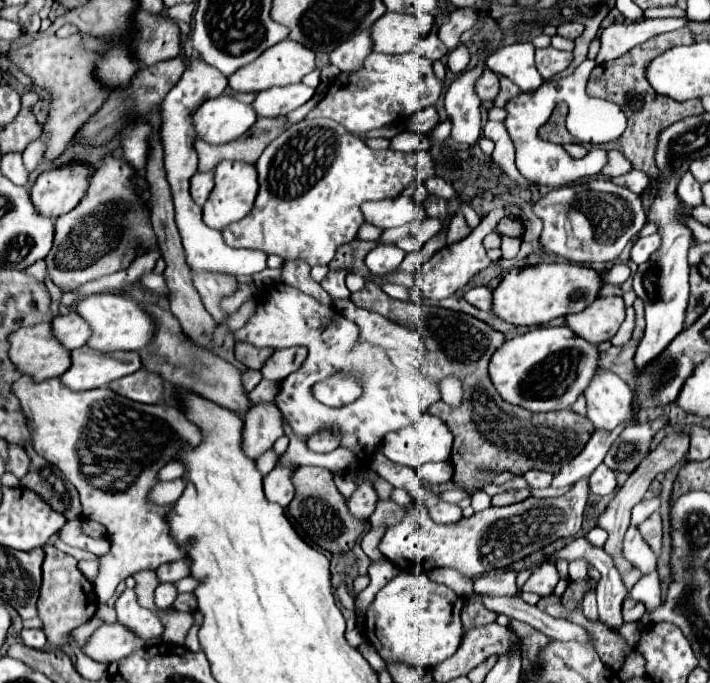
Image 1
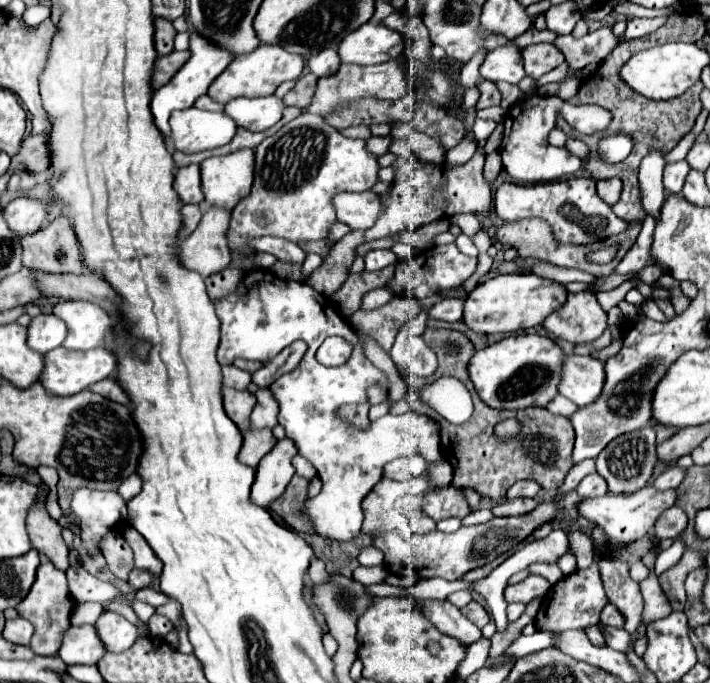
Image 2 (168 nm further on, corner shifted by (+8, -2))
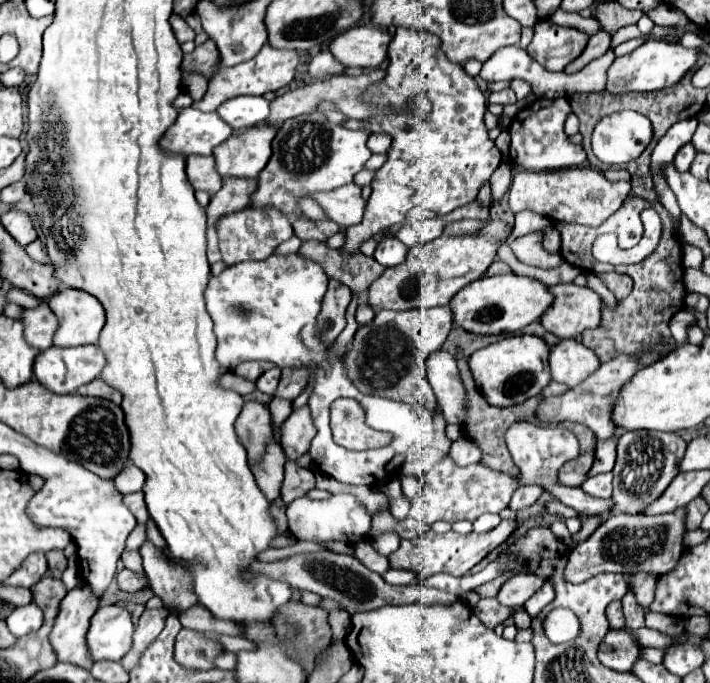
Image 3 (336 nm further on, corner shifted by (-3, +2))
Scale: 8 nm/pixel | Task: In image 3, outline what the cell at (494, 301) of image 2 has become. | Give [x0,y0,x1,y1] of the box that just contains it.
[449,275,553,335]

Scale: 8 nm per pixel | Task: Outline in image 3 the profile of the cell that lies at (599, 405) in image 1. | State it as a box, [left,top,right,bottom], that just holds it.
[549,339,601,387]

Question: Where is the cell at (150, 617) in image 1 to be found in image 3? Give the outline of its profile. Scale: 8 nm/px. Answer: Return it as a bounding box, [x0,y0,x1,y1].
[87,605,135,661]

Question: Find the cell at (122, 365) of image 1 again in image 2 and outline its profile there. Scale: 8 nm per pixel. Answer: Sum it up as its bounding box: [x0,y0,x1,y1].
[40,347,116,395]

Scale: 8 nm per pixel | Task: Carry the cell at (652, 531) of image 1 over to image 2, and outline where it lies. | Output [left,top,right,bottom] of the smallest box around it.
[654,507,688,539]

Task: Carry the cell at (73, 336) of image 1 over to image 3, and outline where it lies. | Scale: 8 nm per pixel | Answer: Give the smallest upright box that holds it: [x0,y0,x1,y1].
[21,301,59,351]

